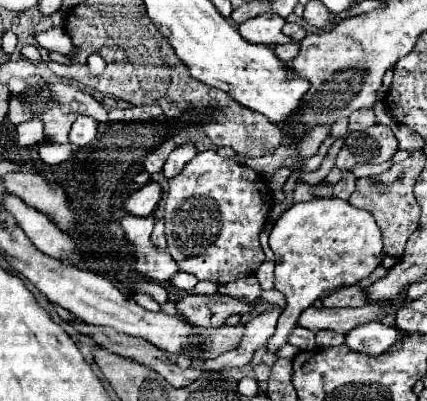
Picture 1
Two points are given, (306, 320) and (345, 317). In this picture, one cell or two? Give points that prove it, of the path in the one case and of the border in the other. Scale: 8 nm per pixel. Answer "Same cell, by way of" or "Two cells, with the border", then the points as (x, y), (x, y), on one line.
Same cell, by way of (326, 319)

